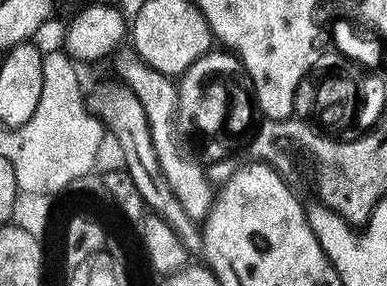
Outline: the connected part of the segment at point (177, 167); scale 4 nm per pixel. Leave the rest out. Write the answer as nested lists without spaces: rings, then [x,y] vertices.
[[[122,48],[113,55],[114,66],[125,87],[135,94],[136,100],[140,102],[147,117],[148,130],[151,133],[152,145],[159,158],[159,168],[162,176],[166,177],[171,185],[172,192],[184,206],[186,214],[197,222],[203,221],[210,204],[216,197],[215,187],[207,178],[207,171],[201,166],[190,166],[188,159],[182,155],[182,146],[174,133],[178,126],[174,121],[179,121],[178,113],[178,87],[175,79],[164,72],[156,72],[148,65],[133,48]]]

